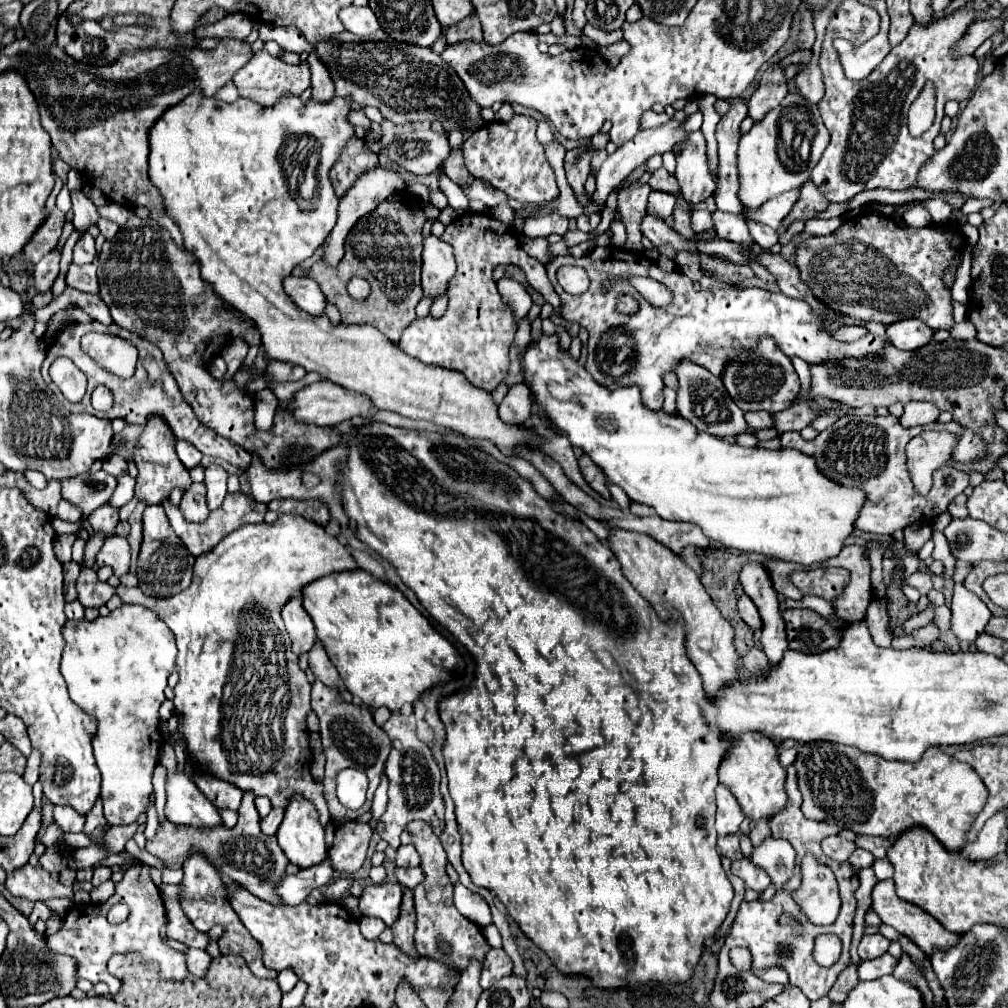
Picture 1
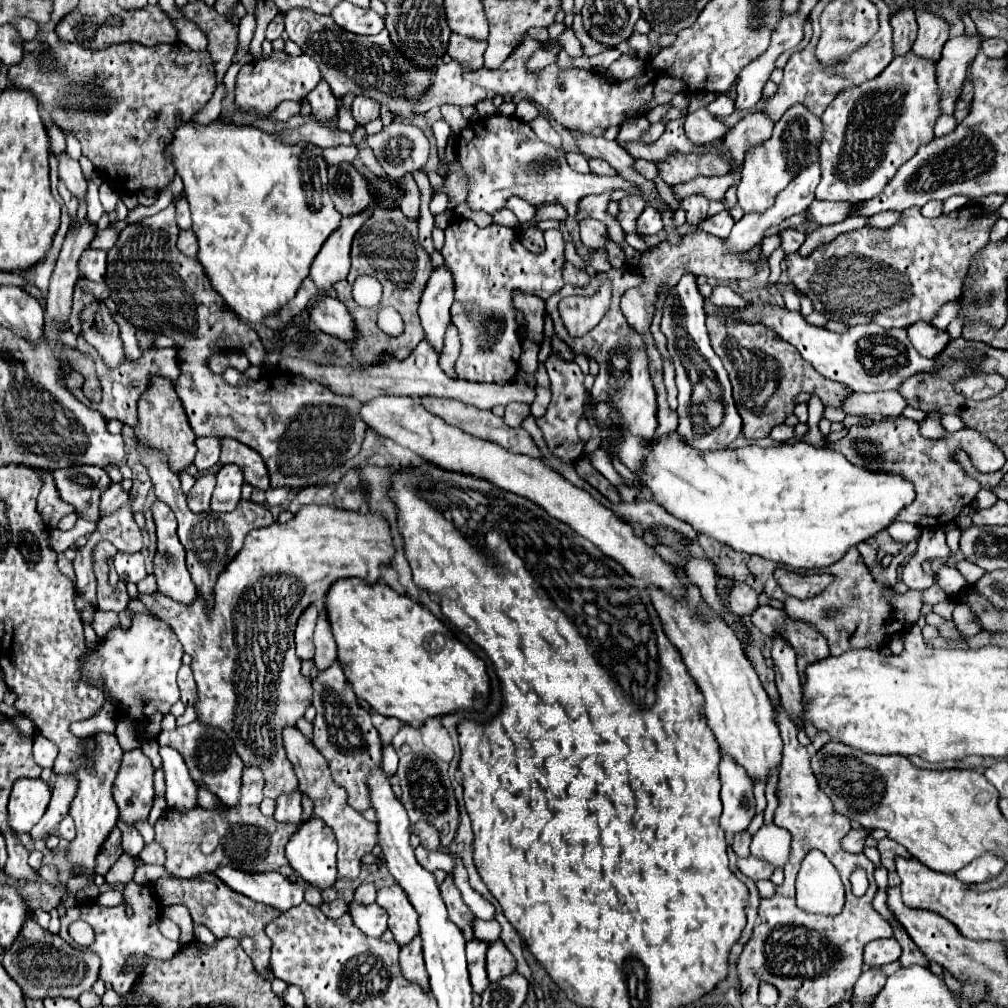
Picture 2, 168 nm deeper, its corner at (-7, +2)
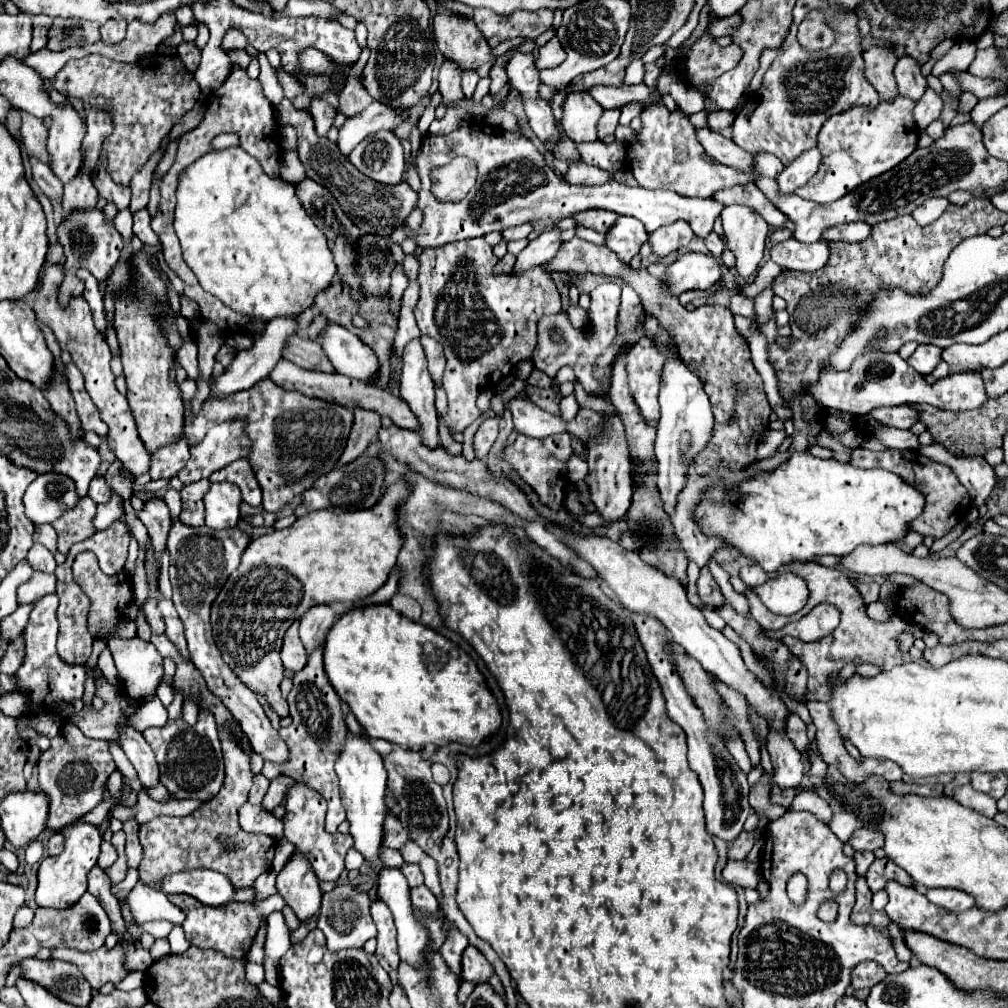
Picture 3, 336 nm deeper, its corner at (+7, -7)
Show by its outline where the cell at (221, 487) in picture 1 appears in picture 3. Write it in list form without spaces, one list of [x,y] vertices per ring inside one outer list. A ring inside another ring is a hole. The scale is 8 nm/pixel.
[[[228,481],[212,483],[212,487],[204,495],[206,525],[214,531],[236,527],[240,521],[240,503],[242,495],[238,485]]]

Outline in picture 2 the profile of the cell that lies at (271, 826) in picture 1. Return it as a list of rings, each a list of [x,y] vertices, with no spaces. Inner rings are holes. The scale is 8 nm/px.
[[[294,792],[290,796],[280,796],[276,800],[276,812],[274,820],[278,822],[290,822],[290,824],[300,824],[302,822],[302,794]]]

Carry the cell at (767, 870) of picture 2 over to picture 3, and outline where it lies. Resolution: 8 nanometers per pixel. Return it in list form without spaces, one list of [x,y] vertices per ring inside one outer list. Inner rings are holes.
[[[728,861],[722,877],[730,885],[740,885],[740,887],[756,887],[760,881],[760,865],[750,863],[750,861]]]

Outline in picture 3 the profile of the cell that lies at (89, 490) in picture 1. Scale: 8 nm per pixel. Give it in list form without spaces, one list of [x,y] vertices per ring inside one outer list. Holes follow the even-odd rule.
[[[42,473],[38,475],[24,493],[26,517],[34,525],[52,523],[66,509],[76,505],[78,495],[74,489],[74,481],[60,473]]]

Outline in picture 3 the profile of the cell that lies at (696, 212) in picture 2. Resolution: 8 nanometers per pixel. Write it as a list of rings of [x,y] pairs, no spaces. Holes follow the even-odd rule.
[[[676,221],[668,227],[660,227],[656,231],[650,233],[650,249],[652,253],[662,259],[672,251],[678,251],[680,247],[686,247],[690,243],[690,239],[694,237],[692,229],[686,225],[686,221]]]

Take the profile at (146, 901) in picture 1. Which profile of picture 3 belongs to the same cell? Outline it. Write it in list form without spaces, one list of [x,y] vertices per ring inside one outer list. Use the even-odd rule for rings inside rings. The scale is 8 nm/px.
[[[116,945],[112,951],[106,951],[104,947],[98,949],[98,951],[92,951],[92,953],[80,953],[76,949],[64,949],[64,947],[58,947],[52,951],[52,955],[56,959],[62,959],[62,961],[70,961],[74,965],[80,967],[80,971],[84,973],[86,981],[94,987],[94,989],[100,989],[104,983],[112,981],[112,983],[118,983],[122,981],[128,973],[122,965],[124,961],[124,951],[120,945]]]

